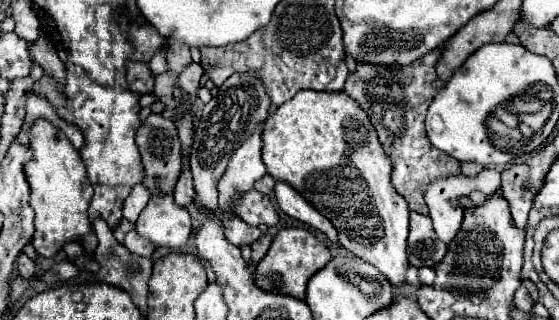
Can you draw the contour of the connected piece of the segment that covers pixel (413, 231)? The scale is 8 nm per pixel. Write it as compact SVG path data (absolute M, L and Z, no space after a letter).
M410 212L410 236L408 236L408 262L414 268L436 266L446 254L446 244L438 240L432 228L430 216Z

